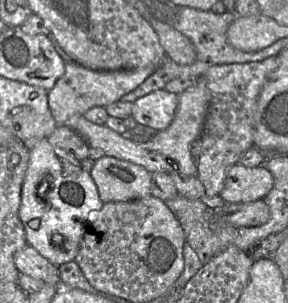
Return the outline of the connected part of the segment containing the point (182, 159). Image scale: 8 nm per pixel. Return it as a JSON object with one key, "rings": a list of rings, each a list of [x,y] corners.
{"rings":[[[203,77],[197,78],[193,85],[179,95],[179,105],[171,124],[146,141],[134,141],[109,128],[106,124],[89,121],[85,115],[72,117],[65,125],[78,132],[90,147],[101,149],[105,155],[129,161],[144,167],[148,172],[178,172],[187,176],[197,175],[197,163],[191,155],[191,144],[200,138],[211,100],[211,93]]]}

